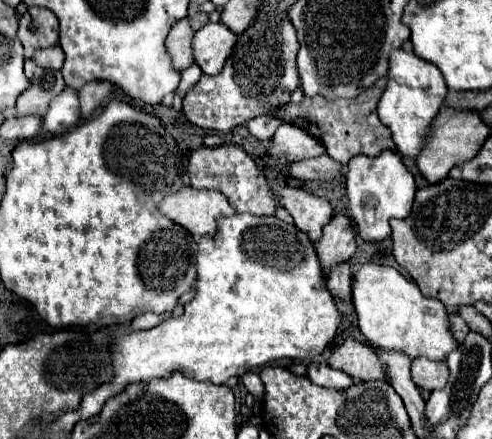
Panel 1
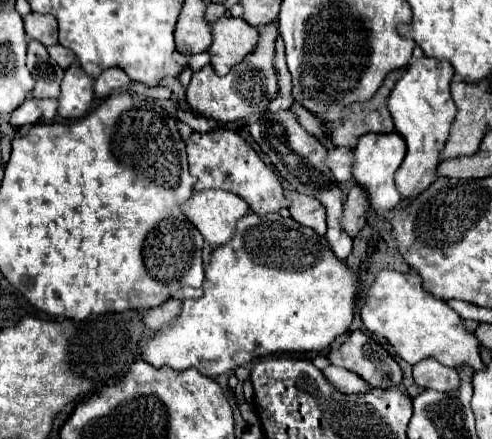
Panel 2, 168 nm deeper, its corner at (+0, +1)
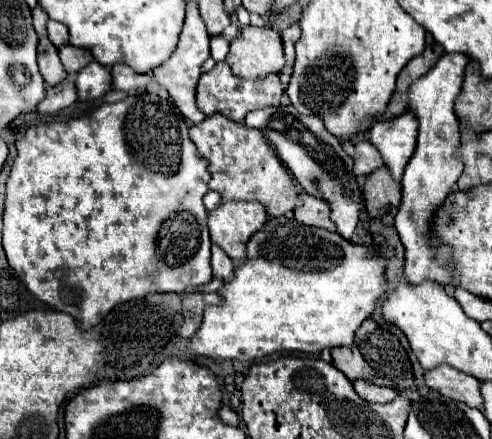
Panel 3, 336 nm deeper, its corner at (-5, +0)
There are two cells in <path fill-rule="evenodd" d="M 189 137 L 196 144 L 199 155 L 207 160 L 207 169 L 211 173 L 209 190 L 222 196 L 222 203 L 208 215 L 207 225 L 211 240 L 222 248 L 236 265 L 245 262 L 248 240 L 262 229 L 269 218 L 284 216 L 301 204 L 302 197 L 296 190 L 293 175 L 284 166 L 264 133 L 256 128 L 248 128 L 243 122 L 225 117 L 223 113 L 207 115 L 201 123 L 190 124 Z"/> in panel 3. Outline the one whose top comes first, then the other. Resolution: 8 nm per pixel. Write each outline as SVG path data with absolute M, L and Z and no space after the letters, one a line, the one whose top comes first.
M218 113L207 115L199 124L190 124L189 137L199 155L207 160L211 173L209 190L219 193L222 200L255 201L266 208L269 218L284 216L301 204L293 175L259 129L248 128L243 122Z
M222 200L215 211L209 212L207 225L212 242L222 248L237 265L247 258L248 240L269 220L266 208L255 201Z

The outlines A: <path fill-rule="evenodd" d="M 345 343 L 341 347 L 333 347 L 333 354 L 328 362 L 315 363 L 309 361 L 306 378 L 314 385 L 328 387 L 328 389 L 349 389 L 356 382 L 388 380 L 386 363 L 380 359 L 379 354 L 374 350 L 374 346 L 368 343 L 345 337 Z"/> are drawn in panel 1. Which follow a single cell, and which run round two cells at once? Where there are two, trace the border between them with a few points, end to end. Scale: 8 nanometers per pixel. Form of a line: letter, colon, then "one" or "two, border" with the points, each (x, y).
A: two, border (327, 363), (333, 368), (343, 370), (356, 381)

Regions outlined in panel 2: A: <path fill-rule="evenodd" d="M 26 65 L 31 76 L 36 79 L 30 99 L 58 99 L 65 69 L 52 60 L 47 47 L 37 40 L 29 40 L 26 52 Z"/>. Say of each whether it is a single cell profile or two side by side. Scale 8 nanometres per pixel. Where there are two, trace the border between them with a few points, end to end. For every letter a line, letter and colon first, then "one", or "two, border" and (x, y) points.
A: one

